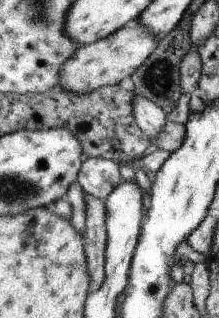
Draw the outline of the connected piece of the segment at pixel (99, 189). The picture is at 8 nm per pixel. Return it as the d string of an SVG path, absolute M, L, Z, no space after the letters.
M101 157L86 158L78 182L85 195L105 201L109 193L123 180L120 165L111 159Z

